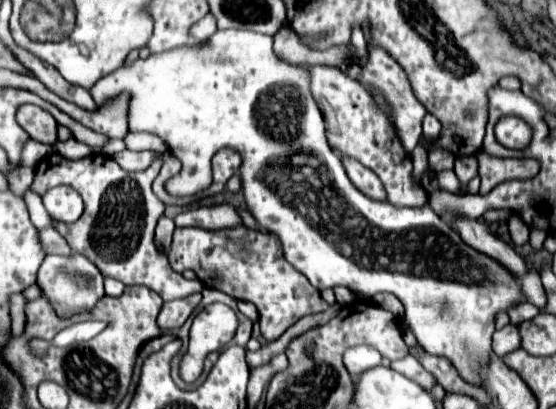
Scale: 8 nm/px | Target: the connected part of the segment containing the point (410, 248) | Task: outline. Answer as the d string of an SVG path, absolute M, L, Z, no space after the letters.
M228 29L228 31L216 31L210 39L208 39L208 45L202 45L202 47L180 47L180 49L172 49L168 53L158 53L158 55L150 55L148 59L136 59L134 63L130 65L122 65L122 69L116 69L112 73L108 73L106 77L102 77L92 89L92 97L98 105L102 105L108 97L114 97L122 91L128 91L132 95L130 99L130 131L148 131L148 133L156 133L158 137L162 137L168 147L170 147L170 153L176 155L180 161L182 161L182 173L178 173L176 177L168 179L166 183L166 189L172 193L172 195L194 195L202 189L209 187L212 183L212 170L211 159L214 157L214 151L222 149L222 147L232 147L236 149L240 155L242 155L242 169L240 169L240 177L242 177L242 191L244 191L244 199L246 199L246 205L250 209L250 213L254 215L254 219L258 221L258 225L270 233L276 233L282 241L282 247L284 247L284 257L290 265L294 265L300 273L306 275L306 279L320 291L328 289L328 287L338 287L338 285L344 285L348 287L356 299L368 299L368 297L374 297L376 293L392 293L396 295L406 313L404 313L404 327L412 331L412 335L416 337L416 341L432 355L444 355L448 357L454 367L458 369L458 373L474 383L474 385L480 385L478 381L478 375L476 375L476 367L482 365L490 351L492 351L492 333L494 333L494 323L496 323L496 315L498 313L506 313L510 307L516 307L518 303L526 303L526 295L522 291L522 285L520 285L520 279L516 275L512 275L502 263L498 263L496 259L476 251L476 249L470 249L462 237L440 217L436 215L428 205L426 207L418 207L418 209L400 209L400 207L394 207L390 205L388 201L374 201L370 197L366 197L364 193L360 193L352 181L348 179L344 167L342 167L342 161L340 157L332 151L332 147L328 145L326 141L326 133L324 133L324 119L322 119L322 113L316 105L316 101L312 99L312 93L310 93L310 87L308 87L308 73L304 69L296 69L296 67L290 67L290 65L284 65L282 61L278 61L278 57L274 55L272 51L272 37L266 37L266 35L260 35L260 33L252 33L252 31L238 31L238 29Z

